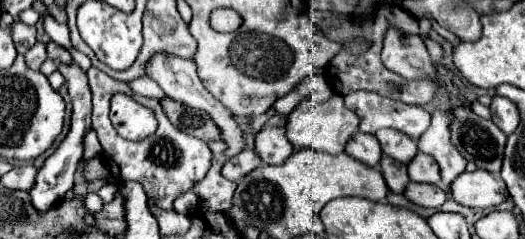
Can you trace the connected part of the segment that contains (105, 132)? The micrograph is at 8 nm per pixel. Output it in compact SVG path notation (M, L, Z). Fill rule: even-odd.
M91 66L87 70L87 76L89 76L91 92L93 92L93 130L99 136L105 164L107 164L111 176L121 182L129 182L129 180L139 182L147 194L147 200L151 200L161 210L171 210L173 200L179 194L191 190L191 184L195 184L195 180L203 180L203 176L207 174L207 170L211 166L211 150L209 150L207 142L195 140L193 136L185 136L185 132L175 130L173 124L169 122L169 118L165 116L159 100L133 94L129 84L113 80L99 68ZM117 92L131 94L131 98L135 98L139 104L145 104L147 108L151 108L157 114L159 128L153 136L145 138L143 142L135 142L135 144L125 138L117 138L117 132L111 128L111 120L109 120L109 100Z

